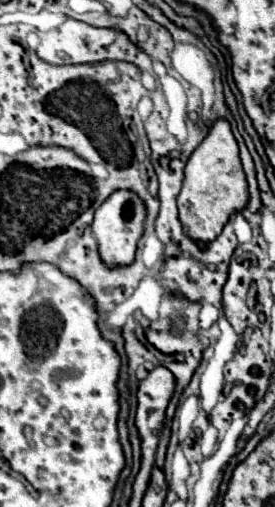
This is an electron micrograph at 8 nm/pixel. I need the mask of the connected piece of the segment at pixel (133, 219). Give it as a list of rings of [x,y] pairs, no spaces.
[[[117,190],[101,204],[101,208],[95,212],[91,228],[99,244],[99,256],[103,264],[107,264],[107,268],[119,268],[133,262],[137,242],[143,234],[143,220],[145,220],[145,206],[133,192]]]

